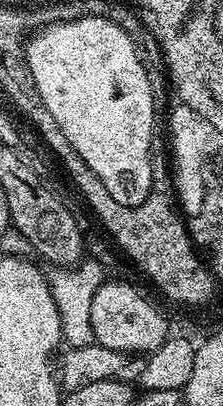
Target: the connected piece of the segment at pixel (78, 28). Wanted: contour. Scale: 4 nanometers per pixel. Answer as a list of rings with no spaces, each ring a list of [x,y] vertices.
[[[88,16],[50,24],[35,31],[26,46],[25,63],[31,68],[40,98],[64,130],[64,138],[84,158],[84,162],[104,182],[108,194],[120,206],[135,208],[148,198],[152,186],[152,149],[154,144],[154,88],[140,55],[135,37],[130,36],[108,17]]]

